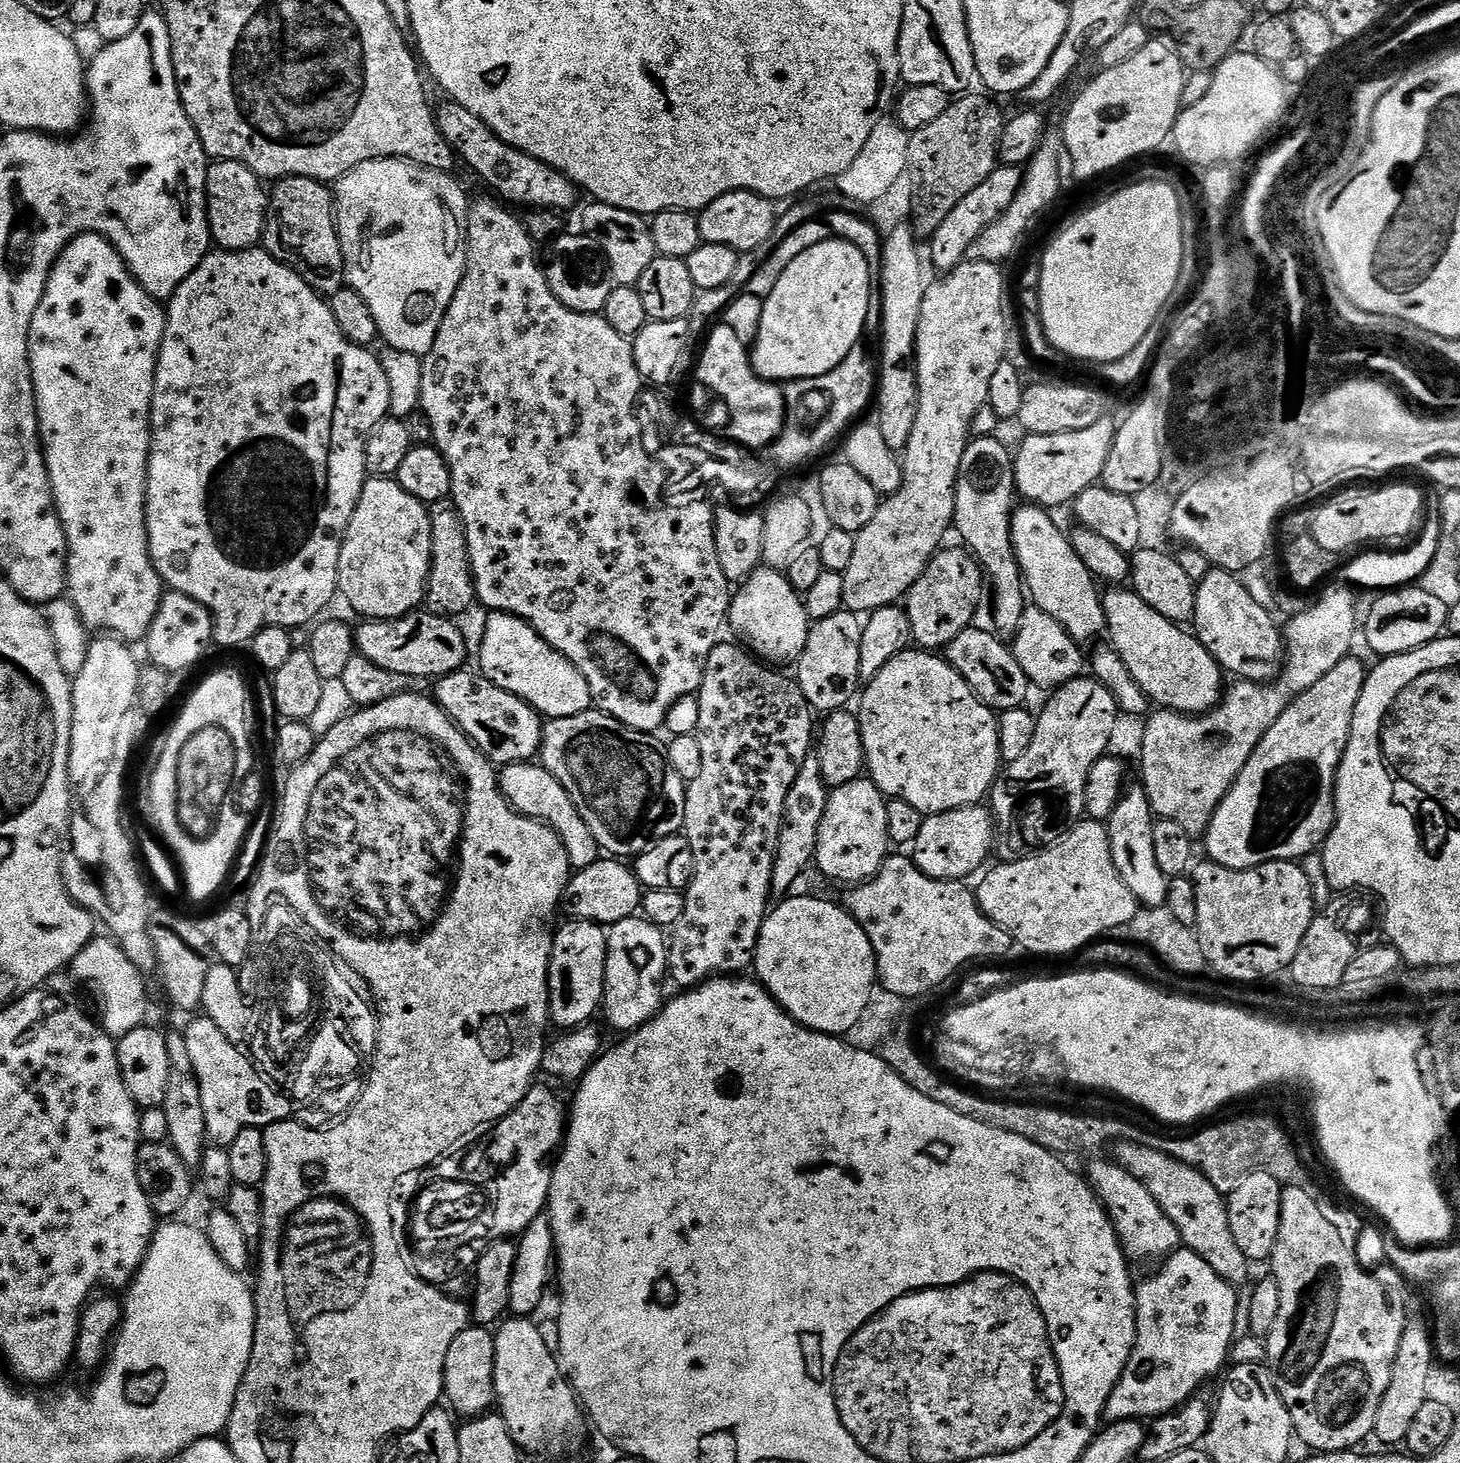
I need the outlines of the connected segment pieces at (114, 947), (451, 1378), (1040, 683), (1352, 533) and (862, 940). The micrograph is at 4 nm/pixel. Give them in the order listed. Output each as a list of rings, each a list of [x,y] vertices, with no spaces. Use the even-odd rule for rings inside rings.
[[[93,938],[72,959],[70,973],[80,984],[85,984],[100,999],[104,1009],[98,1015],[99,1023],[105,1034],[119,1038],[130,1034],[130,1030],[145,1027],[148,1020],[148,988],[144,985],[144,976],[140,968],[123,952],[121,945],[111,938]]]
[[[469,1326],[462,1330],[462,1334],[458,1334],[458,1338],[454,1338],[454,1343],[450,1345],[450,1351],[446,1353],[443,1399],[449,1400],[447,1403],[457,1417],[475,1418],[483,1416],[491,1409],[488,1407],[493,1407],[496,1404],[495,1353],[496,1337],[487,1327]]]
[[[1028,606],[1024,609],[1024,617],[1020,623],[1020,628],[1014,637],[1014,643],[1011,645],[1012,653],[1018,658],[1018,666],[1026,670],[1029,685],[1047,690],[1055,690],[1064,684],[1069,684],[1071,680],[1077,679],[1080,672],[1085,671],[1086,656],[1082,653],[1081,645],[1066,634],[1066,630],[1050,614],[1038,610],[1034,606]]]
[[[1392,484],[1389,488],[1360,487],[1364,486],[1337,491],[1319,505],[1321,508],[1312,520],[1310,534],[1316,539],[1318,546],[1322,546],[1322,550],[1343,554],[1347,548],[1356,548],[1359,544],[1376,546],[1379,540],[1400,540],[1411,534],[1415,524],[1417,527],[1425,507],[1421,489],[1411,488],[1408,484]]]
[[[813,894],[806,898],[784,898],[779,901],[780,904],[769,911],[768,916],[764,919],[764,925],[760,931],[760,937],[756,943],[756,951],[754,953],[754,972],[758,977],[759,983],[767,988],[768,993],[780,1003],[781,1008],[793,1016],[796,1021],[805,1028],[812,1029],[813,1032],[825,1032],[828,1036],[837,1038],[843,1037],[854,1026],[854,1022],[858,1022],[858,1018],[862,1018],[862,1010],[866,1010],[866,1006],[872,1001],[872,993],[878,984],[876,974],[876,955],[870,946],[870,938],[866,938],[866,930],[862,930],[862,926],[848,913],[847,908],[836,904],[832,900],[819,900],[819,895]]]

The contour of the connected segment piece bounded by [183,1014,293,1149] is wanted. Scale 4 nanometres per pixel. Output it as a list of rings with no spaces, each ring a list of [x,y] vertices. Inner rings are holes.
[[[200,1014],[183,1029],[186,1051],[194,1062],[194,1074],[198,1074],[198,1086],[202,1092],[202,1114],[206,1114],[206,1137],[215,1147],[229,1148],[247,1128],[268,1128],[289,1119],[293,1115],[293,1101],[287,1095],[275,1092],[256,1073],[257,1065],[247,1051],[241,1050],[210,1018]]]

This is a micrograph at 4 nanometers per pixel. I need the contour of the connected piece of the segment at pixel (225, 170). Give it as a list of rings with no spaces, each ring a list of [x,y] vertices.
[[[218,160],[208,165],[206,174],[208,195],[208,228],[217,249],[225,252],[245,252],[261,243],[268,223],[269,193],[265,181],[254,174],[242,162]]]

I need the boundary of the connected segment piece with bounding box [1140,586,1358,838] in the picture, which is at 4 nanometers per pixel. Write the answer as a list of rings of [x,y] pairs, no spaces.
[[[1332,588],[1316,605],[1305,607],[1297,616],[1291,617],[1283,629],[1282,635],[1286,645],[1286,655],[1282,667],[1275,680],[1256,684],[1253,680],[1240,680],[1232,689],[1223,693],[1219,705],[1210,712],[1188,715],[1171,710],[1156,710],[1147,717],[1148,725],[1144,728],[1144,741],[1140,744],[1140,768],[1144,771],[1142,787],[1146,790],[1149,804],[1159,819],[1178,822],[1194,838],[1200,838],[1207,833],[1212,815],[1216,808],[1226,798],[1232,789],[1233,782],[1242,774],[1246,762],[1254,754],[1258,742],[1278,722],[1278,718],[1292,701],[1296,700],[1318,678],[1326,678],[1342,658],[1353,651],[1352,643],[1358,640],[1358,616],[1356,620],[1356,600],[1352,597],[1353,589]]]

